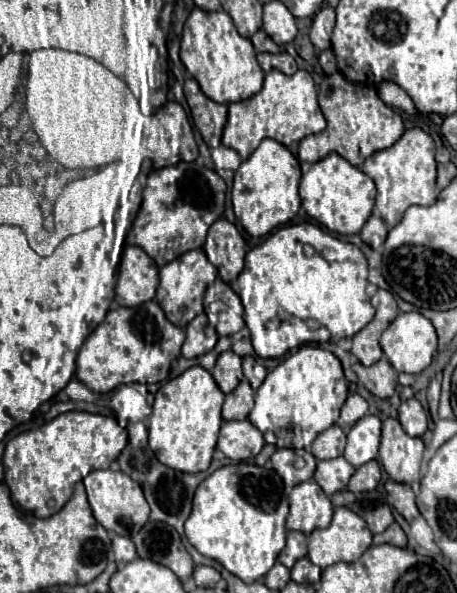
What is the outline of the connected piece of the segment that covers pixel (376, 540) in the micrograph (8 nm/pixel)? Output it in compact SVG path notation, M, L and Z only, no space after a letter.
M393 523L383 533L373 535L373 545L383 545L383 543L389 543L389 545L395 545L395 547L405 547L407 545L407 537L405 537L403 529L397 523Z

